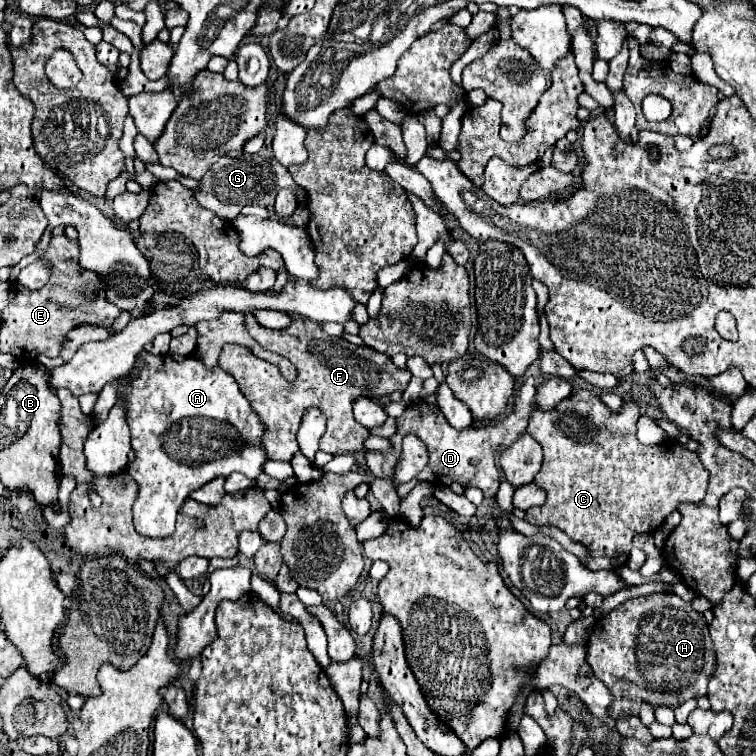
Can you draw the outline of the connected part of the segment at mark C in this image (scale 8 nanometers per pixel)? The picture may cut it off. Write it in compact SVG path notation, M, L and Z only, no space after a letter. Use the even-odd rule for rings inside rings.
M591 390L577 392L577 424L571 412L571 398L551 412L533 410L527 434L531 434L543 446L543 466L535 476L535 484L547 492L543 506L527 510L531 524L551 524L567 532L575 542L585 544L591 550L591 570L615 570L625 564L625 556L631 550L631 538L639 532L653 532L661 528L665 518L683 502L699 502L709 484L709 472L701 464L699 454L687 450L677 440L665 440L663 444L645 446L637 440L637 420L641 418L639 404L629 400L619 412L607 408L599 396Z

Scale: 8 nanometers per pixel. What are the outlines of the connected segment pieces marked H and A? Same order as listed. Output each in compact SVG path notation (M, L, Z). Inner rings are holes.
M653 592L631 598L597 620L587 640L587 662L613 694L609 716L619 720L637 716L639 704L647 698L655 700L653 706L675 700L669 704L675 708L677 702L707 694L707 682L715 670L715 652L707 622L701 612L693 610L691 602L673 592Z
M143 352L143 356L145 356L147 366L141 370L139 378L131 386L119 390L119 396L127 398L127 422L129 422L129 428L131 428L131 446L135 450L135 460L127 466L127 472L139 484L139 496L137 496L137 500L133 504L133 524L135 524L135 530L139 534L143 534L143 536L149 536L149 538L163 538L163 536L171 536L171 532L175 532L177 510L183 504L183 500L191 494L191 490L207 484L209 480L213 480L217 476L229 476L231 472L241 472L247 478L255 480L263 472L263 464L267 462L267 456L263 456L263 446L259 444L259 440L263 438L263 422L259 420L259 416L255 416L255 410L251 408L251 404L239 392L237 382L225 370L221 370L219 366L207 368L205 364L201 364L201 360L195 360L193 356L185 358L183 362L175 362L169 356L151 356L147 352Z

